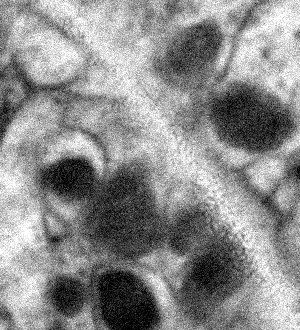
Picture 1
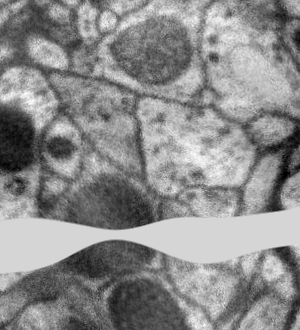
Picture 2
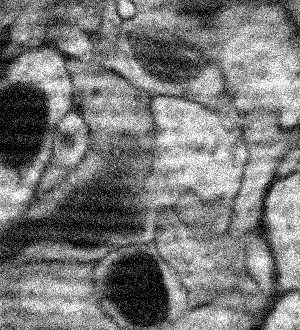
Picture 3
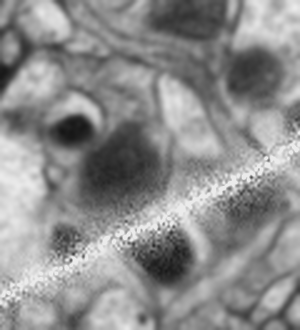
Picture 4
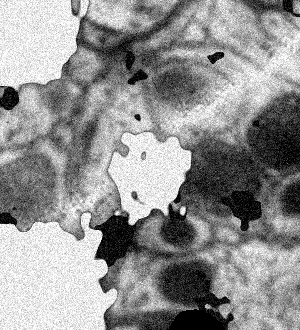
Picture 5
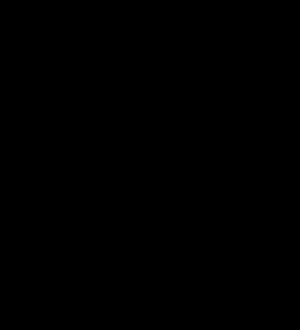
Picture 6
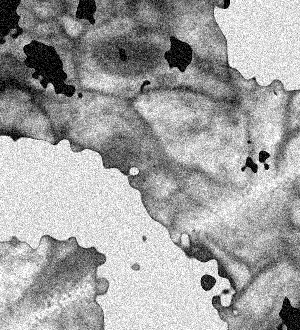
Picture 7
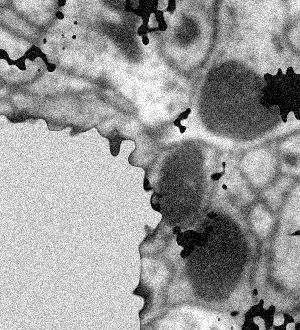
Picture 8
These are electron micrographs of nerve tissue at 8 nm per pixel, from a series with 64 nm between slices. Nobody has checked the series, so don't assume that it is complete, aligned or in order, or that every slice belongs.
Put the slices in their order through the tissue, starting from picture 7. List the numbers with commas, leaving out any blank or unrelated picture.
7, 3, 2, 5, 4, 1, 8

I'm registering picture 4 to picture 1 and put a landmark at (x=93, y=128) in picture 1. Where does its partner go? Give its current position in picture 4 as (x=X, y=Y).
(x=86, y=86)

